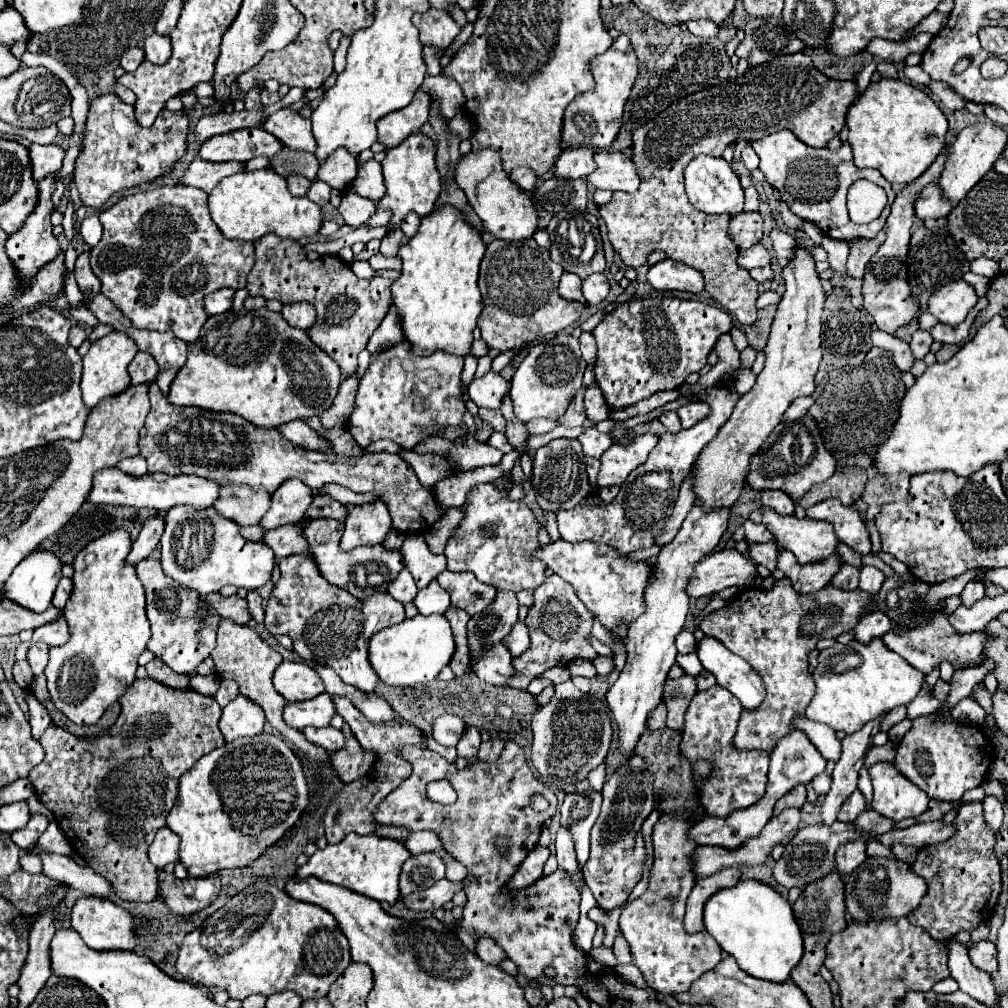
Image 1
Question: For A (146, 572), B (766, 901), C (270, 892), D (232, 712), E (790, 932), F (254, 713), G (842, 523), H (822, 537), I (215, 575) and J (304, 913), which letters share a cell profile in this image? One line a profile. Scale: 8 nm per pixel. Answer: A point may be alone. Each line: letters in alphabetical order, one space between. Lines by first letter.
A
B E
C J
D F
G
H
I

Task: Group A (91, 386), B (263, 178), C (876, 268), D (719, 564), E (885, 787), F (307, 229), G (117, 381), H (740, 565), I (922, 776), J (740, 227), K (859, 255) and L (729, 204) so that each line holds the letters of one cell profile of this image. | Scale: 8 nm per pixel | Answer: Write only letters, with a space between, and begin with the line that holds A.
A G
B F
C
D H
E
I
J
K
L

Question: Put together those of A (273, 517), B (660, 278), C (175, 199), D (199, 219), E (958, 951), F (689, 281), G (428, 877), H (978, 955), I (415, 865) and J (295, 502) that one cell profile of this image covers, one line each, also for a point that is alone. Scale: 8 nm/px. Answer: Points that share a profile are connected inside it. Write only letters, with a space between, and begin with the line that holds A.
A J
B F
C D
E
G I
H

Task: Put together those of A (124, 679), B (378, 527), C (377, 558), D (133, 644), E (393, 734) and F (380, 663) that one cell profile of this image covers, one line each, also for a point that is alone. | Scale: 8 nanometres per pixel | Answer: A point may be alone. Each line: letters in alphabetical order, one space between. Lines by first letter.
A D
B
C
E
F

